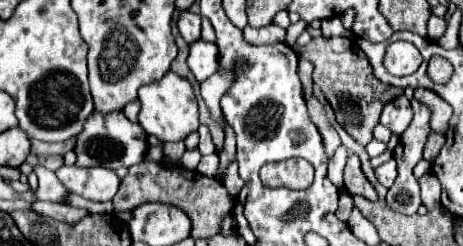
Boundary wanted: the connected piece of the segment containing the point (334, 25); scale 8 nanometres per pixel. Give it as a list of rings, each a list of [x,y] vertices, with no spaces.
[[[326,18],[322,20],[321,30],[322,35],[325,37],[350,36],[350,38],[354,38],[354,32],[348,30],[348,28],[344,28],[342,22],[340,22],[340,18]]]

